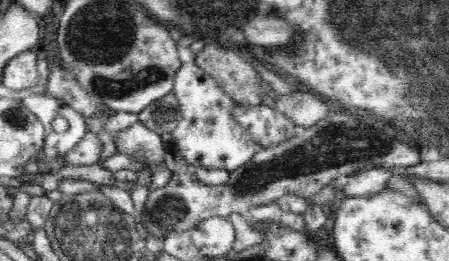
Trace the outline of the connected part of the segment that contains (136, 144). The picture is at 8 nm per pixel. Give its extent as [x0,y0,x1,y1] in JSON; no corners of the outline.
[113,121,172,192]

